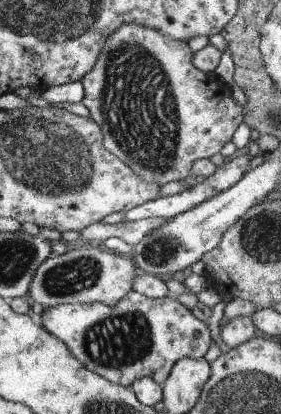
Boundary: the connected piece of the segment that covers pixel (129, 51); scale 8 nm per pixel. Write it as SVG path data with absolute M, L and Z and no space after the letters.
M124 22L104 40L96 58L96 63L80 81L83 87L81 104L85 107L89 118L99 127L103 148L116 156L121 162L124 162L138 177L156 185L164 185L167 182L180 179L184 182L188 181L191 163L197 159L209 159L212 155L219 153L220 149L231 140L232 134L242 121L242 108L232 100L230 86L220 84L215 79L213 72L202 73L194 68L191 62L192 56L193 53L190 51L187 42L169 38L155 29L143 25Z

